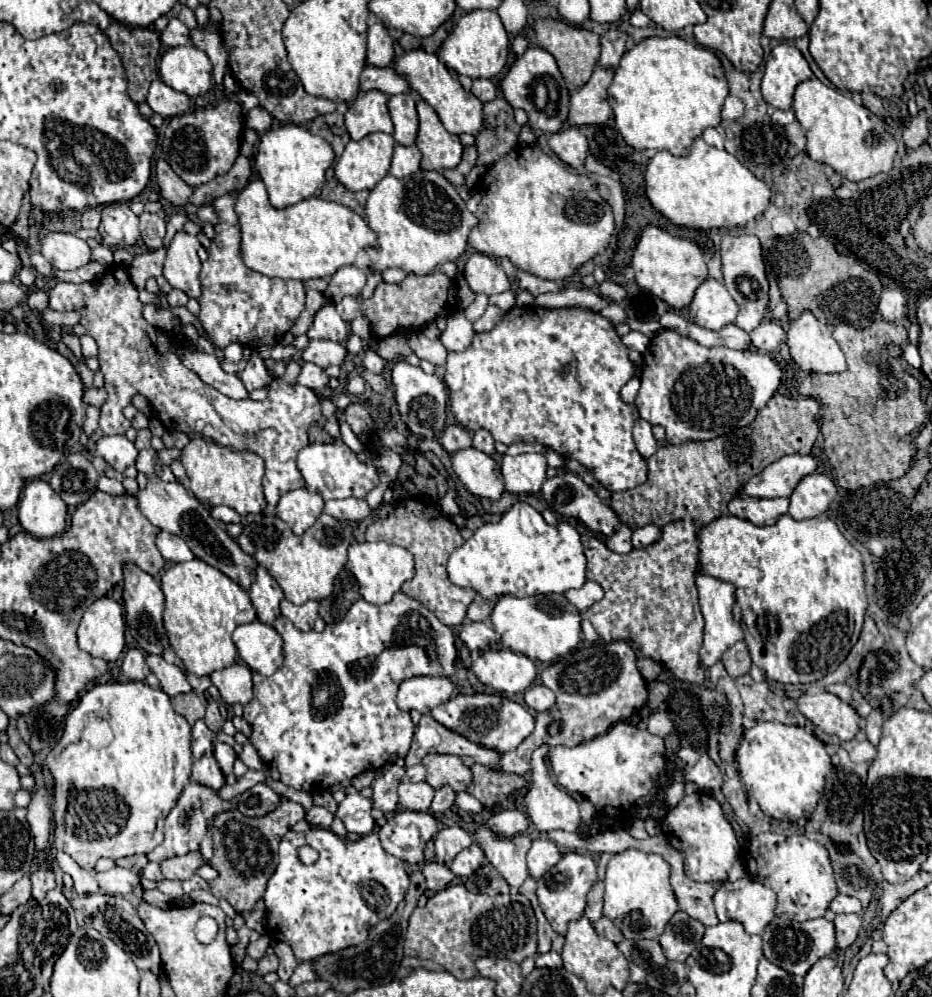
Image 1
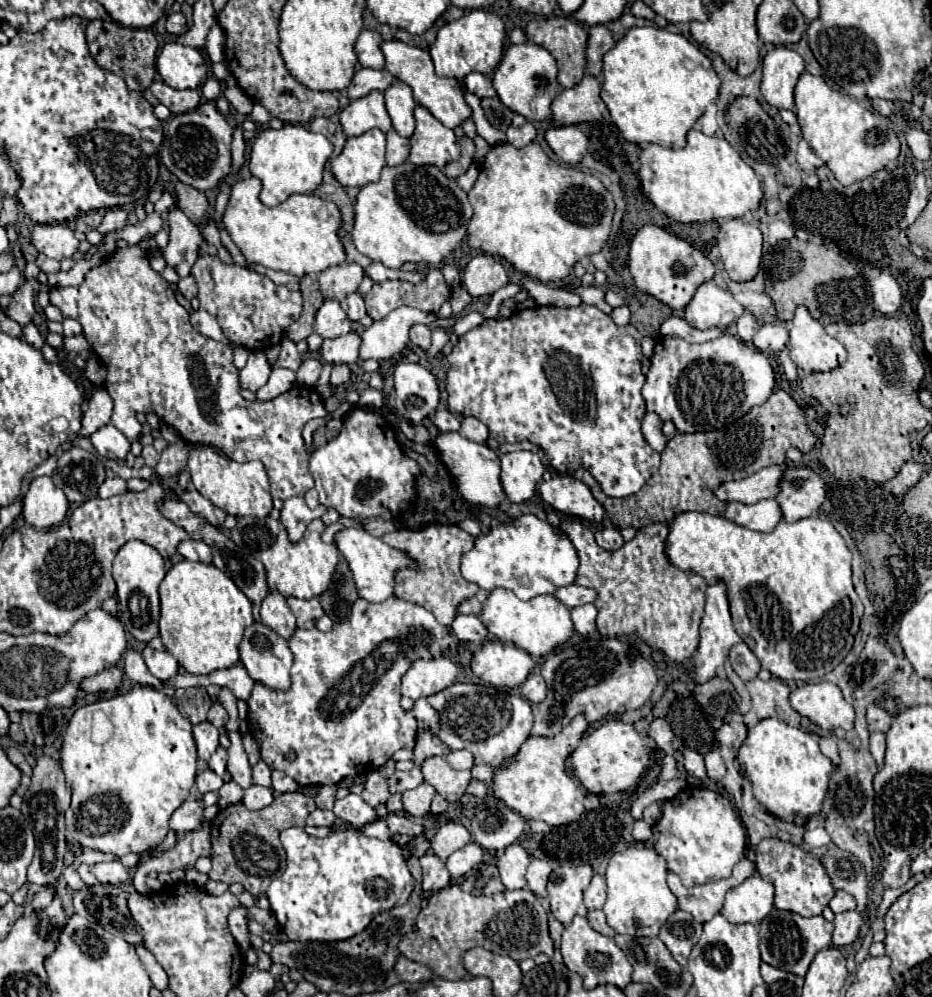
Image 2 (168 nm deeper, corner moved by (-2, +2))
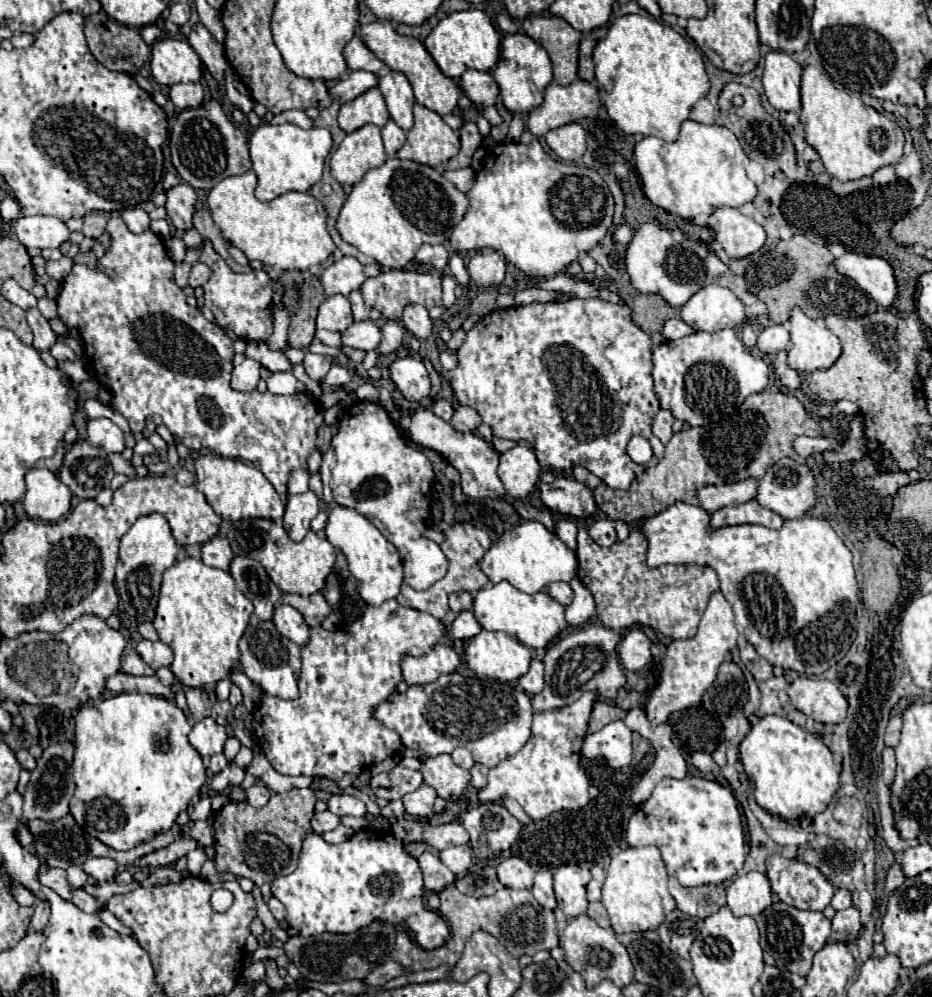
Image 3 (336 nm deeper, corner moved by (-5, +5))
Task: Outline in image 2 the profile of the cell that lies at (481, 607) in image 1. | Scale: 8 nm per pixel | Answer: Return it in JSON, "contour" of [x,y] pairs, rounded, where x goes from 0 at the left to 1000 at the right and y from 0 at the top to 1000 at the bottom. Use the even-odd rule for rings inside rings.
{"contour":[[[516,592],[512,598],[497,602],[497,604],[492,606],[490,614],[492,614],[492,616],[514,616],[516,610],[518,610],[518,602],[520,602],[520,600],[523,600],[523,594]]]}

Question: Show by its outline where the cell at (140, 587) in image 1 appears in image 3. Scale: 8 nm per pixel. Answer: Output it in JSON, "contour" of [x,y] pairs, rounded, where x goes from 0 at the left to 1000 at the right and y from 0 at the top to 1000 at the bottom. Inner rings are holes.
{"contour":[[[170,515],[150,519],[139,529],[139,533],[129,541],[129,559],[124,567],[124,593],[129,597],[133,615],[146,625],[165,623],[174,575],[189,563],[189,557],[191,557],[191,547],[182,537],[178,521],[174,521],[174,517]]]}

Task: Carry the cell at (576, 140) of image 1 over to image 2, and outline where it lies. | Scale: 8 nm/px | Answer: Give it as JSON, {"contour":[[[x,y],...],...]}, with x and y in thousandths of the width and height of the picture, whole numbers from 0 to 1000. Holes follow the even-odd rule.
{"contour":[[[619,126],[591,128],[585,132],[585,140],[606,164],[621,164],[630,152],[630,136]]]}

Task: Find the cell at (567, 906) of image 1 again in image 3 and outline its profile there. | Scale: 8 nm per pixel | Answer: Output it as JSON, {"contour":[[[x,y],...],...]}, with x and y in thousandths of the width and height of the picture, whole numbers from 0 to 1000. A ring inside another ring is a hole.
{"contour":[[[603,868],[594,876],[594,894],[599,912],[609,918],[618,920],[629,916],[631,902],[629,902],[629,888],[633,884],[631,868]]]}

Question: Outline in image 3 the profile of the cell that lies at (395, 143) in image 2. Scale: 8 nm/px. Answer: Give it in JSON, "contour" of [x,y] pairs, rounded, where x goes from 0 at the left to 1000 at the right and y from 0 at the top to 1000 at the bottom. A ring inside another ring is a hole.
{"contour":[[[418,119],[412,127],[410,127],[410,139],[412,139],[412,149],[418,157],[425,155],[425,151],[436,143],[436,133]]]}

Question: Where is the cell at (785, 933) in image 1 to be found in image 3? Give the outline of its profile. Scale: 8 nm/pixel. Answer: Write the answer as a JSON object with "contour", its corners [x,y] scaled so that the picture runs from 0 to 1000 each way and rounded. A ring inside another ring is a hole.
{"contour":[[[839,904],[828,906],[822,914],[818,914],[818,918],[811,920],[811,926],[815,932],[820,966],[856,978],[867,978],[873,956],[880,954],[891,942],[891,922],[878,914],[858,914]]]}

